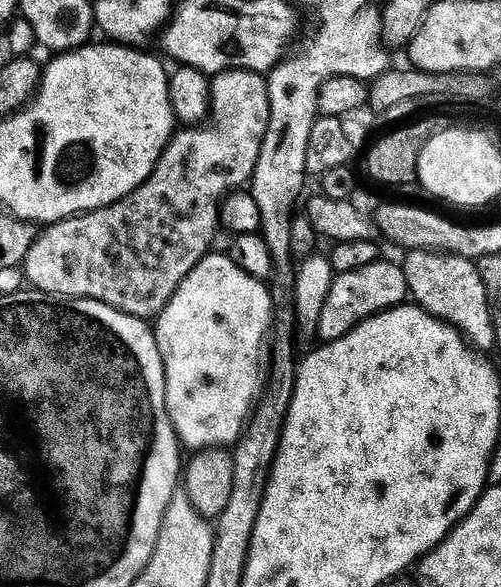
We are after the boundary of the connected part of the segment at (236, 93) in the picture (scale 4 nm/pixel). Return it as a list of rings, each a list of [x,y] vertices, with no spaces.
[[[231,70],[219,72],[210,80],[210,108],[208,121],[199,123],[197,126],[186,126],[175,131],[170,146],[164,150],[164,154],[158,159],[158,164],[152,170],[152,174],[132,194],[128,194],[123,200],[117,200],[115,204],[107,208],[97,208],[95,212],[83,212],[80,216],[72,216],[68,220],[59,220],[57,224],[49,225],[46,232],[37,237],[28,250],[24,273],[31,289],[35,292],[43,292],[55,298],[69,298],[71,300],[95,300],[104,302],[116,310],[120,310],[129,316],[135,316],[138,320],[149,321],[156,318],[168,306],[168,302],[176,294],[178,286],[188,278],[188,274],[199,262],[208,255],[211,255],[211,248],[214,242],[214,235],[220,229],[220,205],[228,196],[245,189],[250,181],[254,179],[256,162],[260,158],[260,150],[264,142],[264,134],[268,134],[268,122],[270,121],[270,99],[266,90],[266,80],[257,72],[245,70]]]

